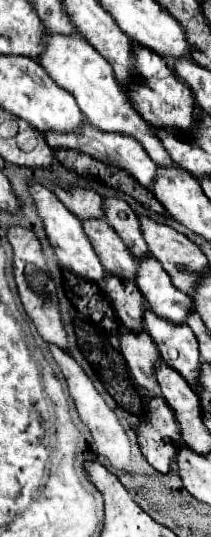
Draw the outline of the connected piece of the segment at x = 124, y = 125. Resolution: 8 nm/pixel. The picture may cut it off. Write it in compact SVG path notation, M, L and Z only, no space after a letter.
M53 34L53 38L49 38L49 50L45 50L45 58L41 58L39 64L47 70L47 74L51 74L51 78L61 88L73 94L77 106L81 108L91 126L103 132L133 136L157 166L179 168L177 162L163 148L163 142L153 132L151 124L131 106L129 96L125 94L125 90L121 90L109 62L93 46L89 46L85 38L65 38L63 34Z

